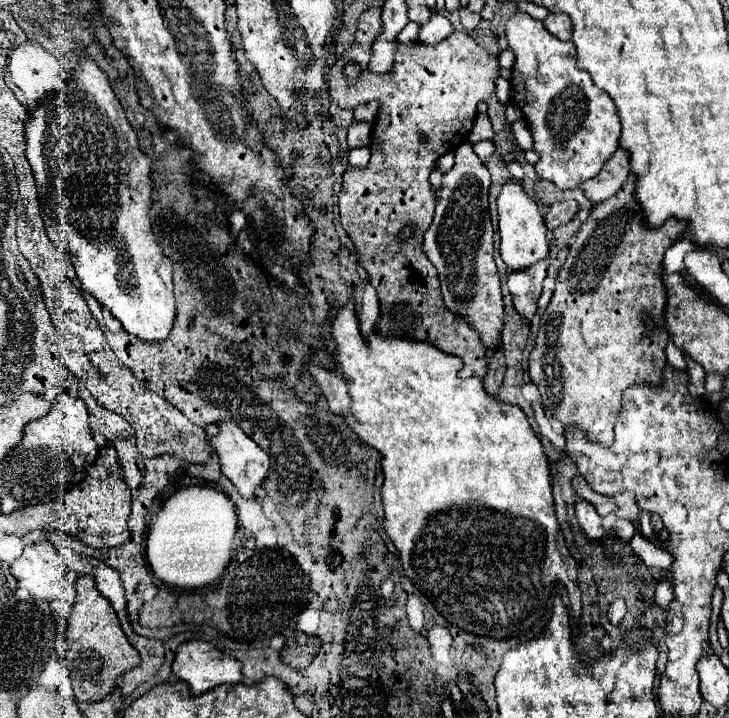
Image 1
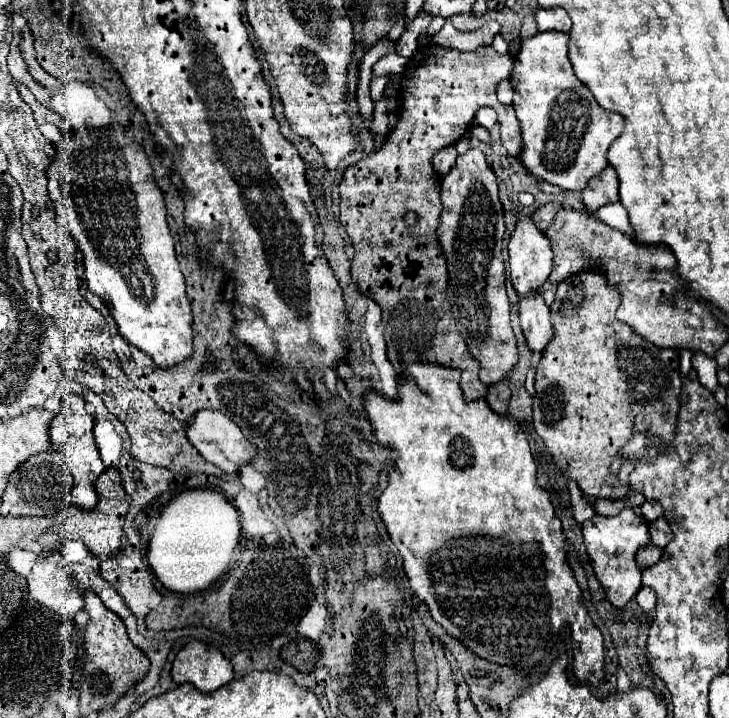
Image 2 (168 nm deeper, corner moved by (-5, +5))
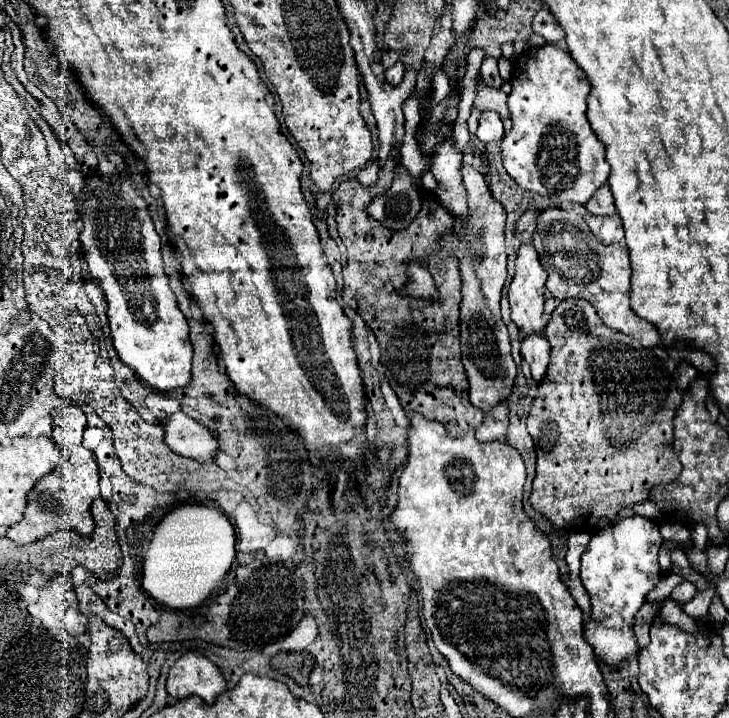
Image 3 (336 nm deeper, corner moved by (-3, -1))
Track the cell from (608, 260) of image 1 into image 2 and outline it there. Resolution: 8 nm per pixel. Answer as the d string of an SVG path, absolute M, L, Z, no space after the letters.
M582 270L562 280L556 288L556 300L550 306L550 322L554 336L542 352L536 368L534 396L534 428L544 440L556 468L574 478L580 490L590 498L622 498L630 492L628 474L632 462L624 462L620 474L610 474L610 462L628 442L634 426L670 442L676 432L678 396L682 388L680 356L676 348L656 348L640 338L632 326L616 318L620 306L620 290L608 284L602 270Z

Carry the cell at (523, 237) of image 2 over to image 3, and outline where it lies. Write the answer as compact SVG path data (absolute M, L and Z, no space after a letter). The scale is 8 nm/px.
M522 244L516 258L516 274L510 284L510 318L524 336L542 334L548 320L544 320L544 282L542 268L534 246Z

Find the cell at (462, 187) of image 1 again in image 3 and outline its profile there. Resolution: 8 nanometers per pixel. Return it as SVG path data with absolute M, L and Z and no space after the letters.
M462 166L462 178L468 190L468 216L470 216L470 222L466 226L456 226L456 234L458 234L458 254L456 256L460 260L460 276L462 276L462 304L460 304L462 364L466 368L468 382L470 382L470 402L482 412L488 412L492 406L504 402L510 396L512 384L516 378L516 364L510 354L508 330L500 318L500 292L506 280L506 252L504 252L506 212L502 204L494 200L484 176L476 168Z

